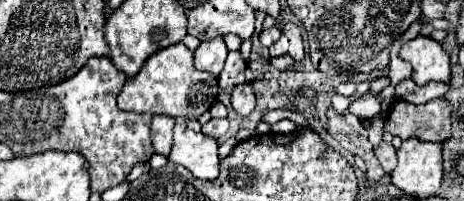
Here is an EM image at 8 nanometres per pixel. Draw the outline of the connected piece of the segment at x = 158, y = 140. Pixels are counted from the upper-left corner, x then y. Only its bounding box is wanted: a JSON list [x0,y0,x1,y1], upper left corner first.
[152,113,174,155]

